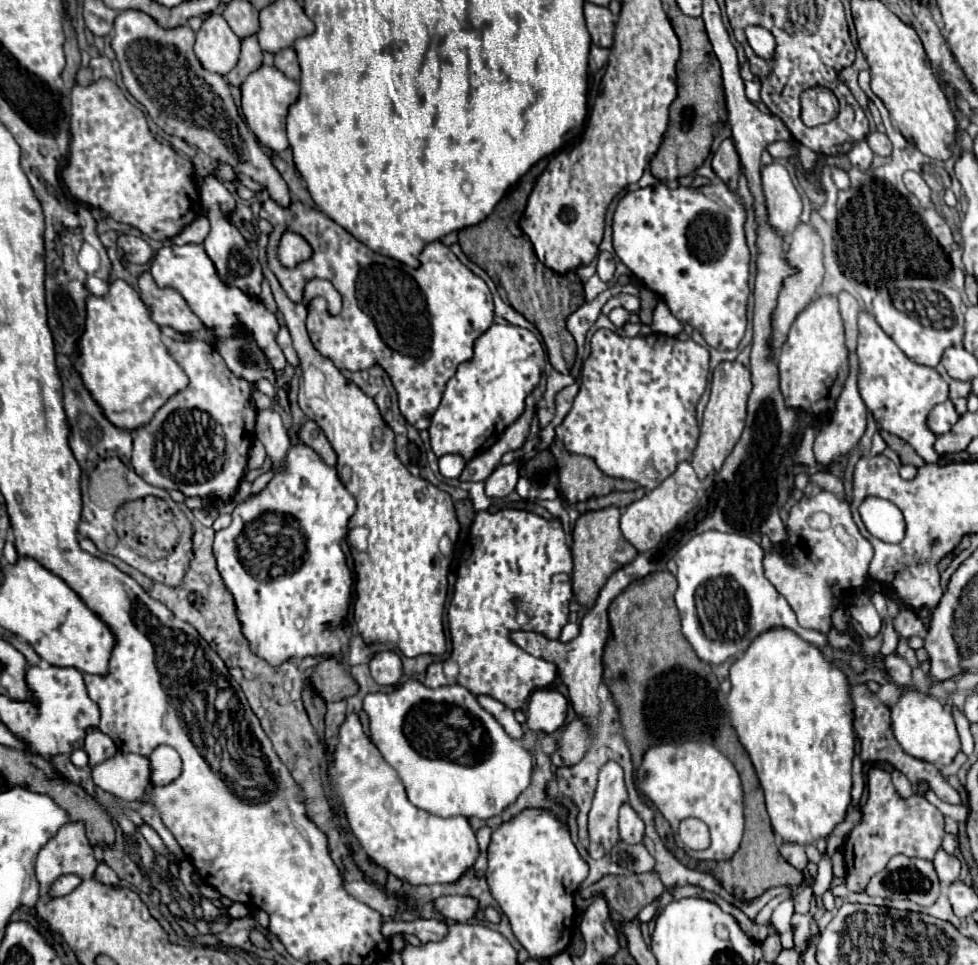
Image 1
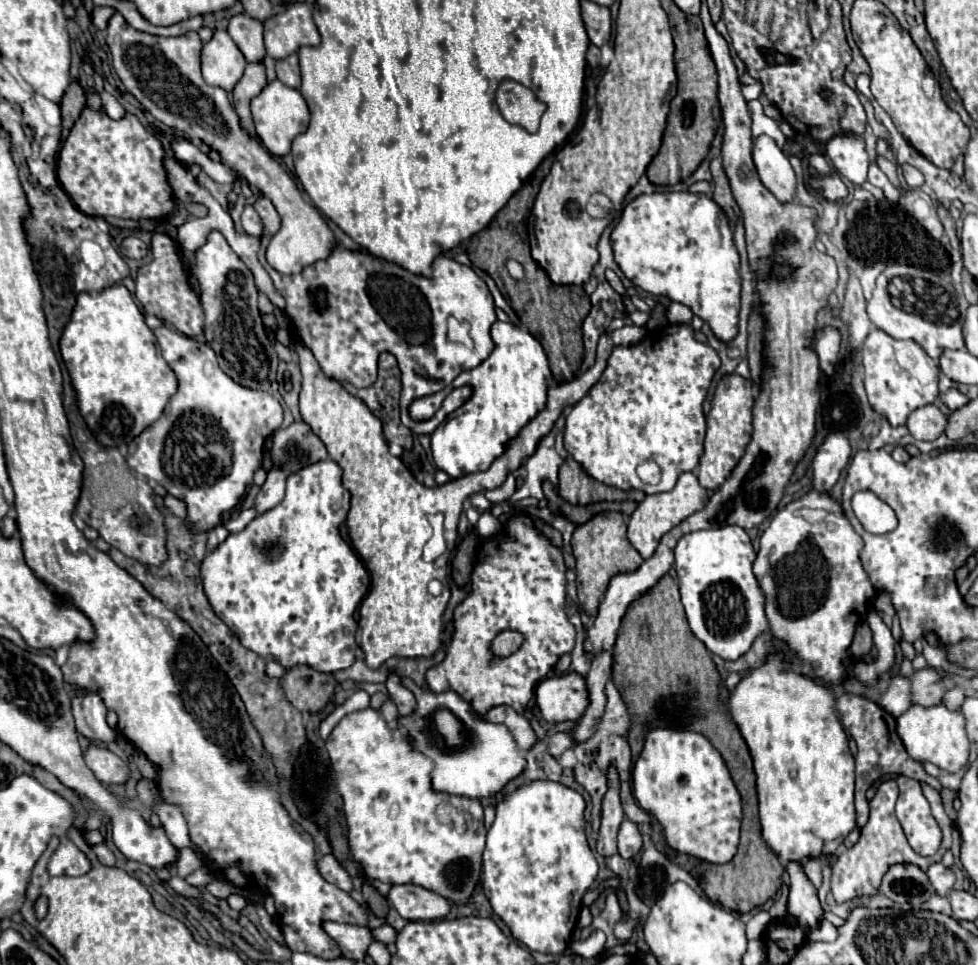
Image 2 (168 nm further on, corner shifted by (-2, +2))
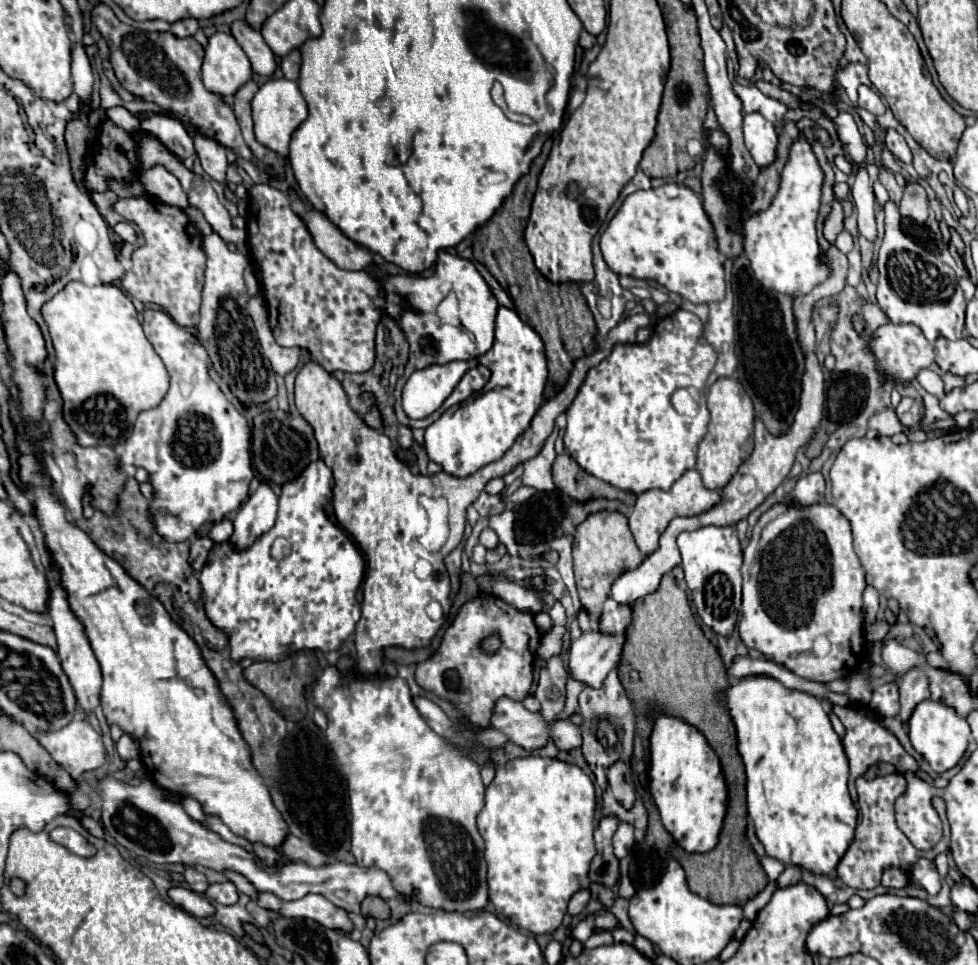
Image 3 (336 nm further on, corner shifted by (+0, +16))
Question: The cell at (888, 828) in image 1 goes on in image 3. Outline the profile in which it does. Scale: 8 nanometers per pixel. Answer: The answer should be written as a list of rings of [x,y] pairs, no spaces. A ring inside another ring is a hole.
[[[893,773],[889,776],[877,776],[875,780],[865,780],[859,778],[857,780],[857,792],[859,792],[859,810],[861,810],[861,822],[857,824],[855,830],[855,838],[851,840],[845,856],[839,860],[837,864],[837,878],[843,880],[847,886],[851,888],[875,888],[881,882],[881,872],[885,868],[891,866],[903,866],[903,868],[911,868],[919,858],[935,858],[937,854],[945,852],[949,848],[949,822],[947,822],[947,806],[945,800],[935,796],[932,803],[941,820],[943,820],[943,838],[939,840],[939,844],[931,850],[917,850],[913,844],[909,844],[907,836],[903,836],[903,832],[899,830],[897,822],[895,822],[894,804],[897,796],[904,792],[906,788],[906,780],[903,774]]]

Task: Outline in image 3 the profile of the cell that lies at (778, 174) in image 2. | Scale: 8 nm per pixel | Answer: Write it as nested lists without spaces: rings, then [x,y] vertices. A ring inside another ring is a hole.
[[[757,112],[745,114],[743,134],[745,134],[745,146],[751,152],[757,166],[759,168],[771,166],[777,158],[777,144],[779,144],[775,126]]]

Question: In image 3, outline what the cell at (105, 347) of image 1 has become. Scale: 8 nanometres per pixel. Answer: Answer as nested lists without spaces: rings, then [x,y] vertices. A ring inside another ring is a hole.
[[[69,282],[43,306],[43,318],[55,346],[55,382],[63,396],[63,414],[73,428],[77,442],[81,446],[115,446],[125,442],[137,414],[155,408],[169,390],[167,368],[147,340],[133,302],[115,284],[85,286],[83,282]]]

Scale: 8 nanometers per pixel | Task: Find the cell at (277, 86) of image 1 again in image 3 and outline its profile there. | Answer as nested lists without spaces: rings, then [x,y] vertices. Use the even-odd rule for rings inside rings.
[[[271,78],[253,96],[251,110],[253,110],[257,140],[263,146],[275,150],[277,154],[287,156],[289,154],[289,140],[291,140],[293,130],[307,118],[307,102],[305,102],[297,82],[287,80],[287,78]]]

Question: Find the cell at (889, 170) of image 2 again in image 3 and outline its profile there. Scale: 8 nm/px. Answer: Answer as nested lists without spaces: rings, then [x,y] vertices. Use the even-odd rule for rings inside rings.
[[[907,182],[903,188],[903,198],[899,202],[899,210],[903,216],[913,218],[917,222],[925,222],[929,216],[929,198],[919,182]]]

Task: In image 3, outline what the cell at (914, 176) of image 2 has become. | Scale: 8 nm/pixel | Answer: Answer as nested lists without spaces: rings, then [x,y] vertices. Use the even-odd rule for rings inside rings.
[[[887,130],[887,134],[885,134],[885,144],[887,144],[887,148],[889,148],[903,164],[911,164],[911,162],[913,162],[911,150],[909,150],[909,146],[907,146],[907,142],[903,140],[901,134],[897,134],[897,132],[893,132],[893,130]]]

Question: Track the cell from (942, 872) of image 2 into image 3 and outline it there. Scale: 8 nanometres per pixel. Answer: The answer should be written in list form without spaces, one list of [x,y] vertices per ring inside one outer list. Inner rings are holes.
[[[921,858],[915,866],[913,866],[913,878],[931,894],[935,896],[941,890],[941,876],[935,868],[935,862],[929,858]]]

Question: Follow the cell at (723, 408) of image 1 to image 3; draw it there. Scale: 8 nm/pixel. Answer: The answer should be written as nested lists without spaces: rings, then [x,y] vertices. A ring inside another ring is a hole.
[[[717,378],[713,386],[709,388],[707,396],[707,410],[709,410],[709,422],[707,422],[707,434],[699,444],[697,452],[697,472],[703,478],[703,484],[709,490],[721,490],[737,472],[741,466],[741,460],[749,456],[753,450],[753,402],[749,400],[749,394],[745,392],[743,384],[735,378]]]

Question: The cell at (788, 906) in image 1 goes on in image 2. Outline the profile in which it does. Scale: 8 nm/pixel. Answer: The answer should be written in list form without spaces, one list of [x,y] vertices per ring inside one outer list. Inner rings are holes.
[[[757,912],[749,922],[747,922],[747,938],[749,940],[759,940],[767,928],[767,924],[771,922],[769,912]]]

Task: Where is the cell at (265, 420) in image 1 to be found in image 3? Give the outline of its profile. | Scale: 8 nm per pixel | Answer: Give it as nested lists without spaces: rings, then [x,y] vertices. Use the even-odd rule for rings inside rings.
[[[261,482],[259,488],[241,504],[233,526],[235,532],[229,538],[237,548],[247,548],[257,536],[267,532],[275,524],[277,514],[277,494],[269,482]]]

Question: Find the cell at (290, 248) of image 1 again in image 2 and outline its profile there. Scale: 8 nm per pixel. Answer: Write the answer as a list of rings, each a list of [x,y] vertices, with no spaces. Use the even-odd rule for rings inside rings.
[[[115,12],[107,24],[107,46],[113,56],[113,68],[125,90],[133,94],[153,118],[165,126],[185,132],[201,152],[235,170],[275,204],[281,216],[281,230],[271,238],[267,262],[277,272],[299,274],[305,266],[331,254],[331,246],[337,246],[337,240],[319,210],[303,200],[295,180],[259,144],[259,140],[251,138],[239,126],[239,118],[227,98],[227,92],[213,88],[203,80],[199,60],[203,44],[197,32],[187,32],[177,38],[151,36],[131,28],[125,18]]]

